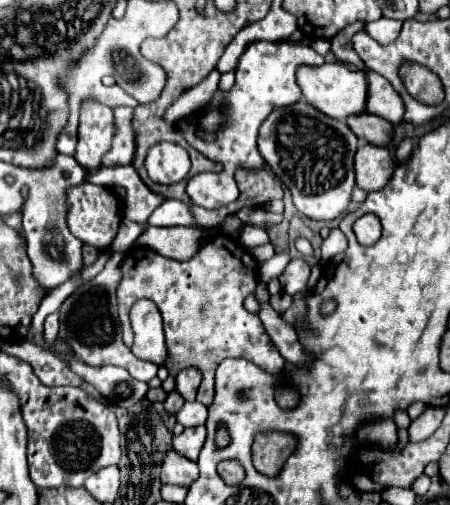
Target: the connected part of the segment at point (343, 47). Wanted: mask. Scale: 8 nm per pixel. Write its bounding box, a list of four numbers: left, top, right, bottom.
[332,22,366,70]

